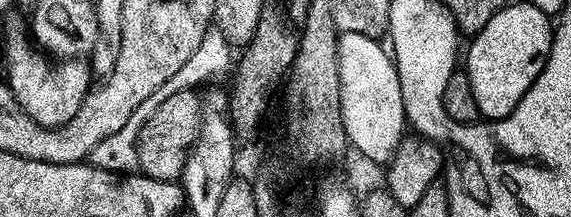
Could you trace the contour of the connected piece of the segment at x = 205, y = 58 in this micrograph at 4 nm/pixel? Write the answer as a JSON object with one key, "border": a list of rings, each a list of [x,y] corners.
{"border":[[[217,29],[209,30],[207,35],[203,37],[199,49],[194,51],[194,55],[182,65],[178,74],[171,76],[170,79],[158,89],[158,91],[154,92],[153,95],[150,95],[149,99],[146,99],[145,102],[134,111],[130,119],[126,121],[126,126],[122,127],[117,134],[98,143],[98,146],[94,147],[94,150],[91,151],[87,162],[94,166],[98,166],[100,169],[110,170],[112,172],[133,172],[138,167],[136,149],[137,137],[140,134],[142,127],[145,126],[147,120],[158,111],[159,107],[162,107],[163,103],[166,103],[167,99],[170,99],[171,96],[176,95],[178,92],[190,88],[197,88],[199,86],[198,83],[210,79],[218,79],[224,76],[227,72],[229,74],[234,61],[234,53],[232,57],[231,52],[233,53],[232,46],[220,31]]]}

